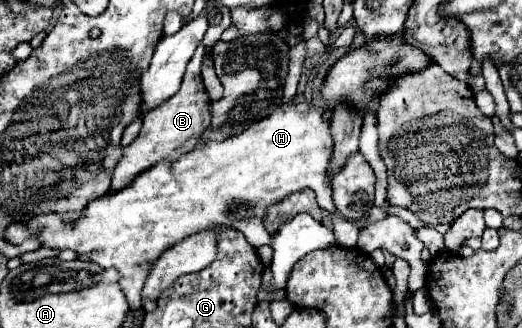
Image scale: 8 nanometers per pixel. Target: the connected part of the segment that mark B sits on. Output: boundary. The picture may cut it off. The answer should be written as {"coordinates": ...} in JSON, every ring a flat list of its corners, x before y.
{"coordinates":[[199,45,193,59,187,65,179,93,175,93,175,97,171,97,171,101,165,101,159,109,155,109,155,113,147,113,147,117,143,117,143,127,141,127,137,139,129,147,123,149,123,157,115,165,109,191,125,189,145,169,151,169,153,165,157,165,161,161,169,161,169,163,177,161,183,153,191,151,201,141,201,135,209,127,209,121,211,121,211,113,207,109,209,97,207,97,207,91,205,91,203,79,201,79,203,59,205,59,205,47]]}

